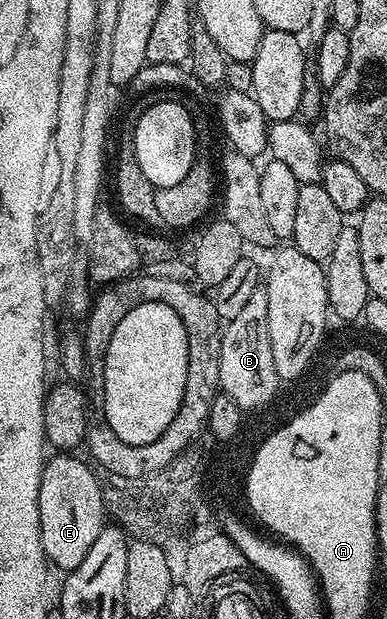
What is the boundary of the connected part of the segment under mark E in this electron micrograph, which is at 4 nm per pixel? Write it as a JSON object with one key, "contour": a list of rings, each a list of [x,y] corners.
{"contour":[[[58,451],[43,464],[38,500],[40,543],[44,547],[44,555],[47,562],[53,568],[55,565],[62,569],[63,574],[72,572],[80,567],[80,563],[84,563],[84,555],[88,555],[92,543],[96,543],[96,535],[100,535],[103,525],[108,521],[99,474],[74,456],[78,455],[70,451]]]}

